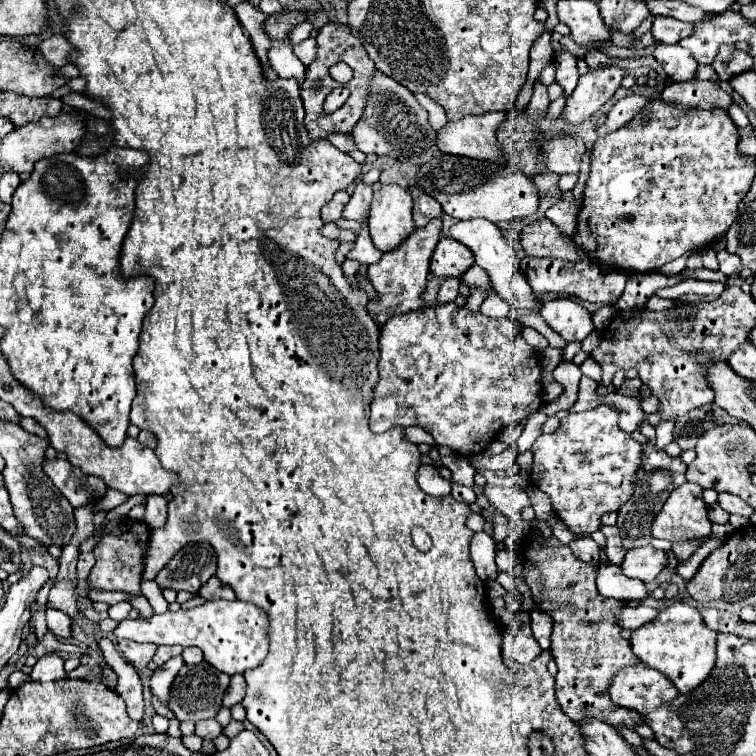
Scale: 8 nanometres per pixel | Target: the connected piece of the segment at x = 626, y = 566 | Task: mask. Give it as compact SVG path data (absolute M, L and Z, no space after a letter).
M653 546L633 548L625 554L621 568L623 574L629 578L651 582L667 568L667 552L657 550Z

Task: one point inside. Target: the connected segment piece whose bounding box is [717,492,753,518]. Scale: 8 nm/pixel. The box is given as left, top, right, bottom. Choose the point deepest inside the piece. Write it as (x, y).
(729, 503)

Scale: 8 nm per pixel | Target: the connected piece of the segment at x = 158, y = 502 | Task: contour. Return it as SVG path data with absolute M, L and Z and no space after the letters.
M147 496L147 512L145 522L151 528L163 526L167 520L167 500L163 496Z

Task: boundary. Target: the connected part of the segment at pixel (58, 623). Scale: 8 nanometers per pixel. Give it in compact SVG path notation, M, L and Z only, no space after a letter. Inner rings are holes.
M47 608L45 614L47 614L47 628L55 636L61 636L61 638L71 636L71 618L65 612L55 610L55 608Z

